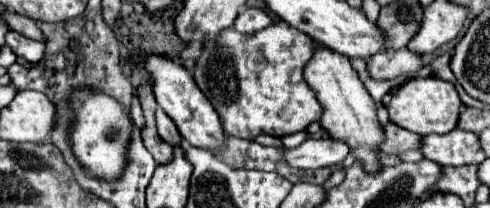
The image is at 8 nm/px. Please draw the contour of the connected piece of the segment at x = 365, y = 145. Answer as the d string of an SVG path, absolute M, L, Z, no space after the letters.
M327 48L317 50L313 60L305 66L305 80L317 92L319 102L323 104L325 112L321 118L321 126L341 142L347 142L349 148L355 152L357 160L365 162L365 170L377 172L381 162L377 158L377 146L381 144L383 130L377 120L377 104L371 100L369 92L357 78L357 72L351 68L349 58L343 54L331 52Z

